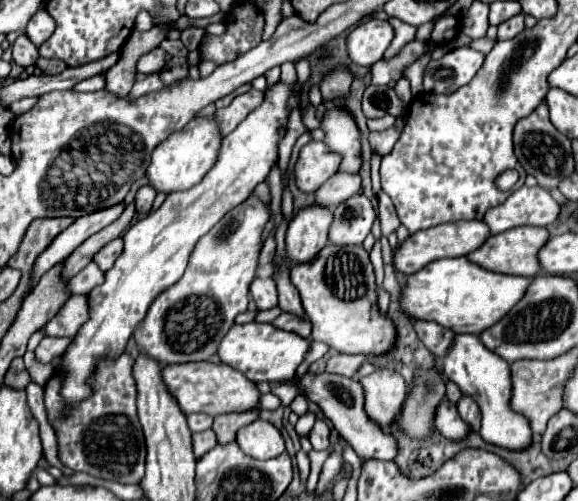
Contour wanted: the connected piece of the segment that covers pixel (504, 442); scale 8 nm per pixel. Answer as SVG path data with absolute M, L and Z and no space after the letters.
M455 335L455 343L449 351L449 355L443 359L445 373L451 381L455 381L463 393L471 395L477 405L481 407L481 429L479 435L485 443L491 443L495 447L511 449L511 451L525 451L533 443L533 433L529 427L529 421L521 417L521 413L511 409L511 369L509 363L503 361L499 355L485 349L485 345L479 341L477 335Z

